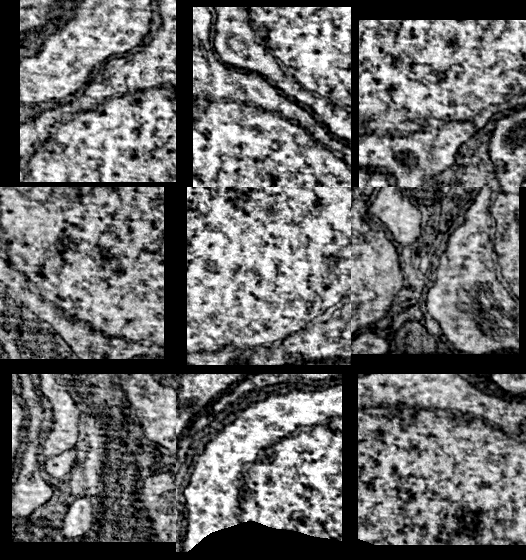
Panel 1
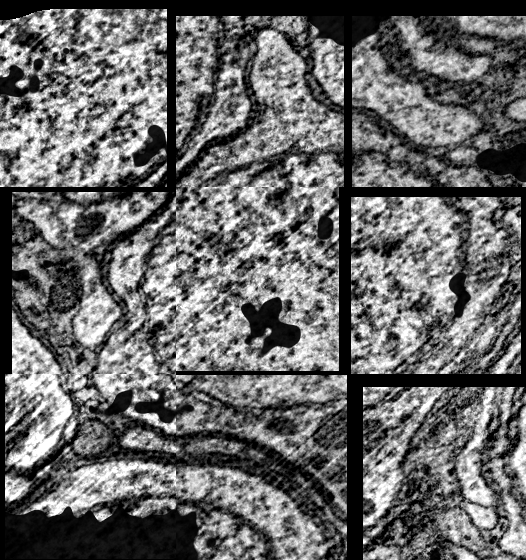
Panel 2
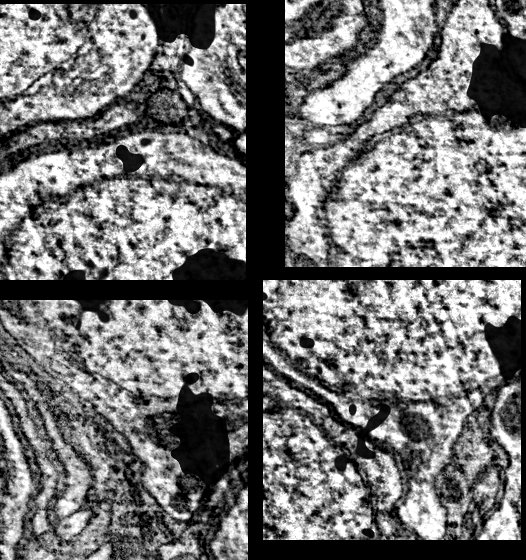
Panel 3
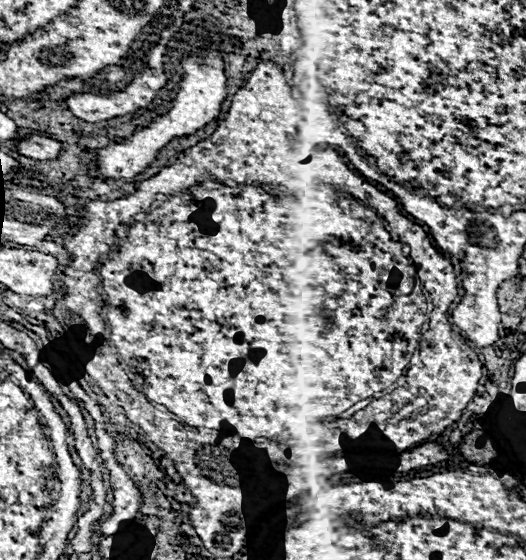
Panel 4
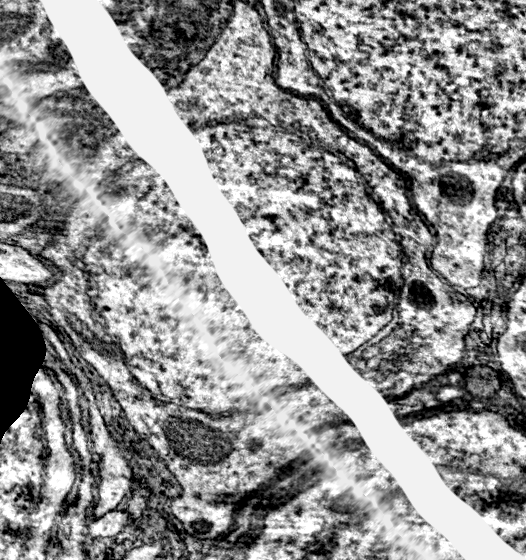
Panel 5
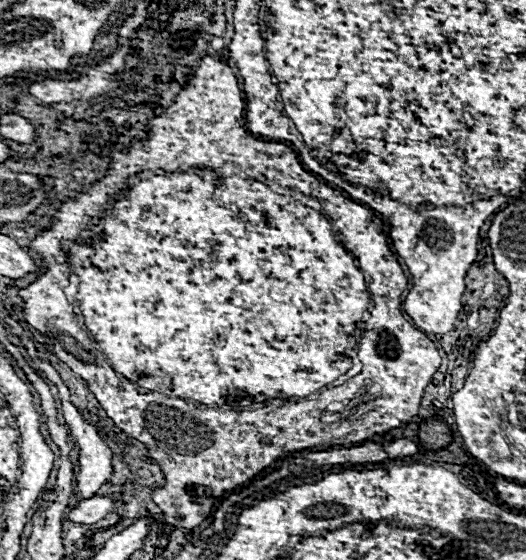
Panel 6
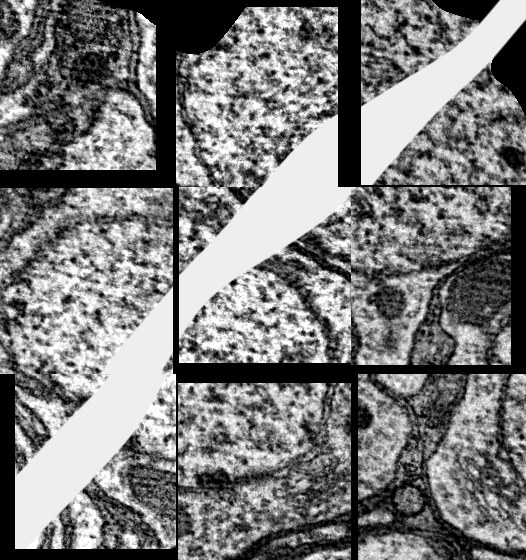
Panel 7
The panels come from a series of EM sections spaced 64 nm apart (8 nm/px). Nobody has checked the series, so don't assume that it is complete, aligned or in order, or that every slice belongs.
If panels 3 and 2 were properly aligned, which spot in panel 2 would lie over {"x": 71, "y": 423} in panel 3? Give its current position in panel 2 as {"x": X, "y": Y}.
{"x": 458, "y": 415}

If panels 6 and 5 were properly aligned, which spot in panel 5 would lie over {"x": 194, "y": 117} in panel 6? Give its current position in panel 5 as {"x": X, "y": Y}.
{"x": 230, "y": 73}

